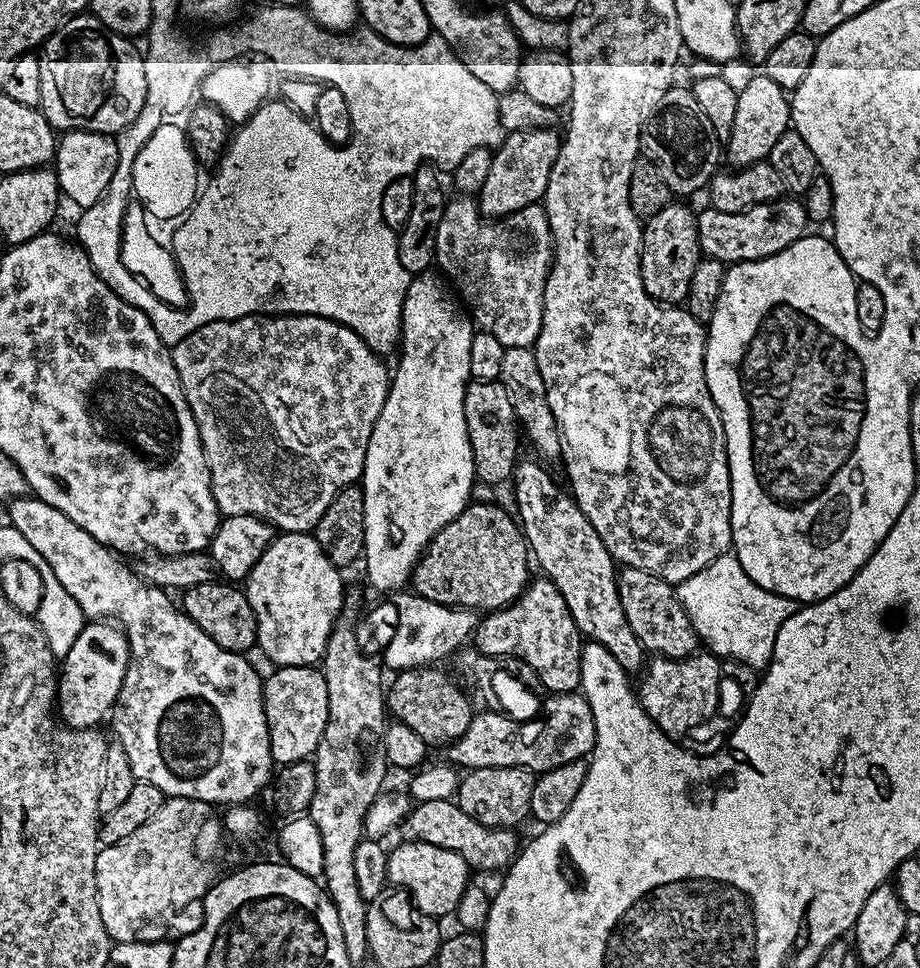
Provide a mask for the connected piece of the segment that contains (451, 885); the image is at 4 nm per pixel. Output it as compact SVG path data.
M421 840L400 842L388 854L389 885L404 889L416 908L433 918L451 917L455 913L462 894L468 889L468 875L470 869L462 854L454 854L454 850L446 850L442 846L424 844Z

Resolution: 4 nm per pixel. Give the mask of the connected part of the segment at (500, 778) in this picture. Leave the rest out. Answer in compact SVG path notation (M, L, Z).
M486 766L465 771L460 778L460 786L456 789L454 803L474 822L482 822L482 826L491 828L515 829L530 816L530 798L534 794L536 776L526 768L514 766Z

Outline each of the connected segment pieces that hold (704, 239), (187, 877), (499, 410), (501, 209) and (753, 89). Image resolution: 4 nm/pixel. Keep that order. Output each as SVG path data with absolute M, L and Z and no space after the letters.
M781 198L770 204L756 204L738 214L726 214L711 206L705 208L705 212L701 211L696 218L700 251L707 259L720 260L726 266L778 254L794 242L805 239L807 232L804 231L810 228L804 205L796 198Z
M173 796L165 799L162 810L158 810L158 814L154 814L154 818L150 818L150 822L146 822L146 826L138 826L138 830L134 830L134 834L130 834L130 838L122 838L122 842L117 844L105 844L96 853L96 897L98 898L98 914L102 914L102 926L106 926L106 934L114 942L125 944L131 940L137 939L141 935L140 928L147 926L151 920L159 918L163 912L180 912L187 904L203 901L207 896L209 888L214 883L214 875L212 876L212 863L216 860L216 855L220 852L220 843L226 840L226 832L222 827L222 820L219 815L215 816L213 805L206 803L204 800L191 800L185 796Z
M472 380L464 395L466 430L470 450L476 463L476 480L481 484L499 486L513 479L522 444L522 429L516 423L510 394L499 380Z
M551 128L507 133L504 141L495 149L490 174L486 174L486 182L478 193L480 215L499 218L514 214L531 204L540 204L550 182L550 170L554 170L554 162L560 153L561 143L561 133Z
M756 74L745 88L741 87L739 94L738 110L734 113L734 130L730 130L730 138L726 142L726 160L736 168L748 168L752 164L767 161L770 150L774 150L774 142L778 142L778 138L782 138L782 134L789 131L792 123L792 105L789 93L780 88L778 82L770 82L770 78L762 74Z

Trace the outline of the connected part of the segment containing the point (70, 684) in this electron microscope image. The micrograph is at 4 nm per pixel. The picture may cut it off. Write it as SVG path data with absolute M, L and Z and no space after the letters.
M85 623L74 646L62 658L62 675L58 680L59 719L70 728L97 727L99 720L111 713L122 690L128 658L128 639L115 623Z

